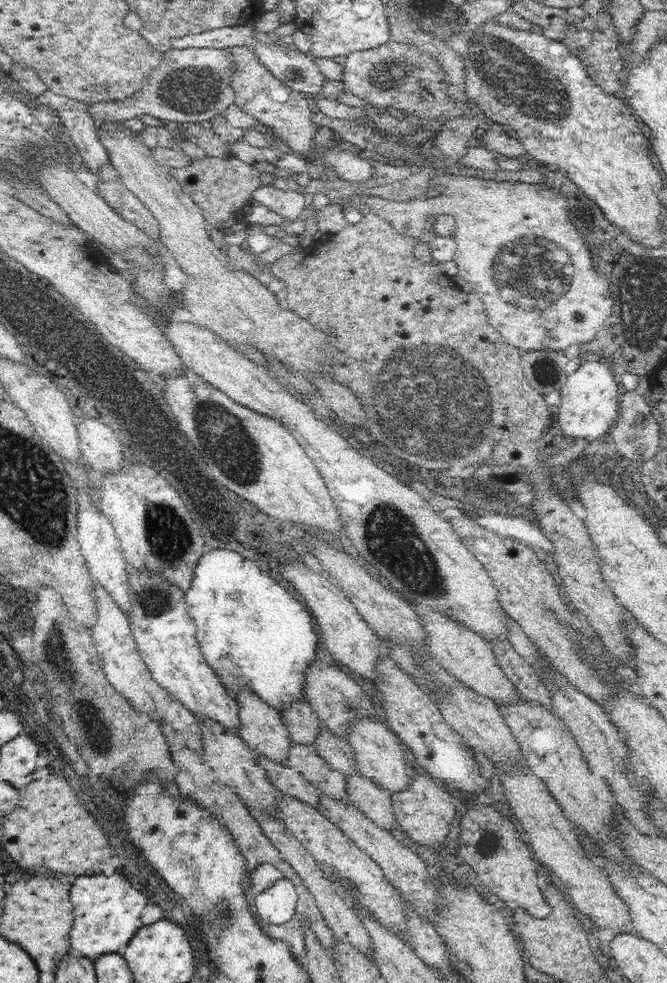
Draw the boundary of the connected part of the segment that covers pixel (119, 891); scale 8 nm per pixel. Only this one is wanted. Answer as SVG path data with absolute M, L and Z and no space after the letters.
M104 874L96 876L80 876L70 888L70 900L74 904L74 924L70 932L72 948L82 952L88 958L96 958L96 954L118 952L120 946L128 944L130 938L140 928L140 912L146 906L146 896L140 890L132 890L130 882L112 874L110 878Z

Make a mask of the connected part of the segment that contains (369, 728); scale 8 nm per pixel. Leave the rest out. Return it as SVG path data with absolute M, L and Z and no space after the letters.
M360 718L352 720L348 726L348 742L352 745L358 765L358 772L364 777L372 778L381 789L391 792L402 792L411 784L410 776L406 773L404 748L400 738L392 734L386 721L380 718Z

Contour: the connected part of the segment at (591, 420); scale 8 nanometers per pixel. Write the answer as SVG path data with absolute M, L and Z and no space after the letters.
M584 360L578 369L567 376L567 381L561 388L561 403L554 417L557 422L552 428L551 436L565 438L584 438L586 442L594 442L598 438L606 439L606 434L612 426L619 412L619 398L621 385L612 375L608 362Z

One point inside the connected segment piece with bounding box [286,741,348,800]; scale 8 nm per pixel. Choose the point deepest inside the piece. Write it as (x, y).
(304, 759)

